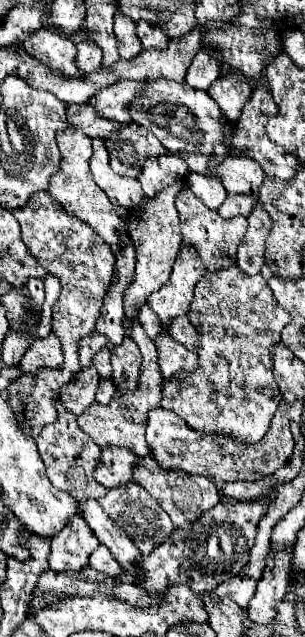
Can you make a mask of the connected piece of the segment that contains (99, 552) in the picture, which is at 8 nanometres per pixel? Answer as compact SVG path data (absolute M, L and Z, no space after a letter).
M99 545L91 555L89 555L89 567L103 571L107 575L117 575L121 573L121 565L113 559L113 555L109 553L109 549L105 549L105 545Z

